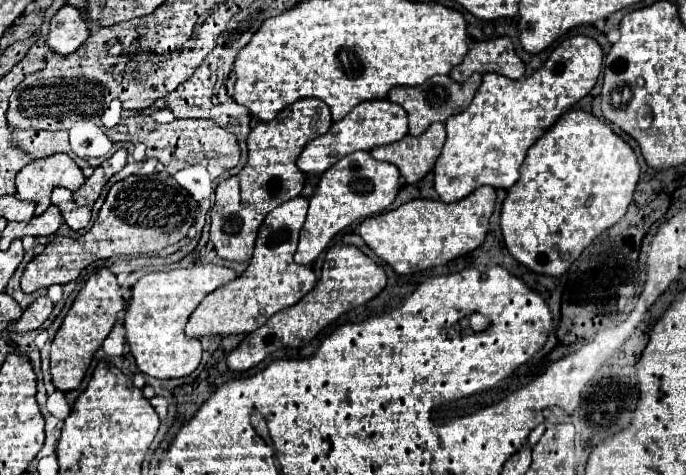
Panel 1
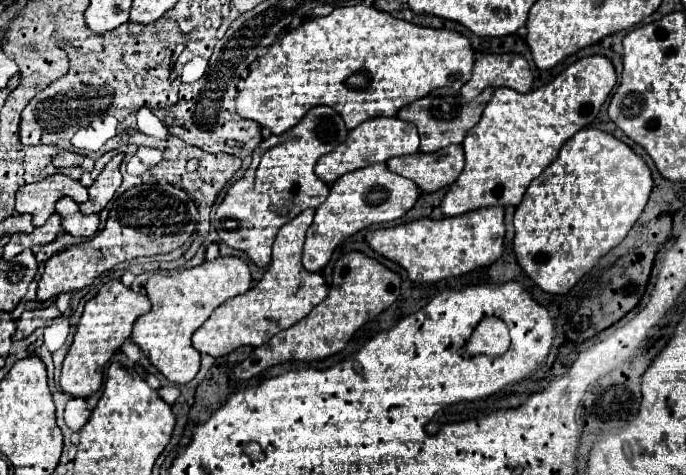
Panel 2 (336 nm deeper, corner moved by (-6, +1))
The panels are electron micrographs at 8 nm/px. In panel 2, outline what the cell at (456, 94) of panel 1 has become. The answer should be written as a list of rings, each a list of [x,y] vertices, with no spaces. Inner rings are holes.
[[[442,87],[442,89],[432,91],[428,97],[422,97],[418,101],[414,101],[412,105],[406,105],[404,109],[400,109],[398,119],[414,123],[418,127],[418,135],[420,135],[420,151],[432,153],[432,151],[448,147],[448,145],[460,145],[464,141],[466,133],[480,121],[486,101],[488,101],[488,95],[484,99],[478,99],[476,103],[468,103],[454,89]]]

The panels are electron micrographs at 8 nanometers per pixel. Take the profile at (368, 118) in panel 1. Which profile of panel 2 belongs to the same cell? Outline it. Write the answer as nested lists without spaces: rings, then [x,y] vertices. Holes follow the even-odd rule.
[[[374,117],[374,119],[364,121],[354,131],[350,131],[346,141],[340,143],[332,153],[320,157],[314,173],[320,181],[332,185],[344,173],[350,173],[350,171],[356,171],[356,169],[362,169],[362,167],[368,167],[368,165],[374,165],[374,163],[386,163],[392,157],[414,155],[414,153],[418,153],[418,145],[420,145],[418,131],[412,123],[402,121],[398,117],[392,117],[392,119]]]

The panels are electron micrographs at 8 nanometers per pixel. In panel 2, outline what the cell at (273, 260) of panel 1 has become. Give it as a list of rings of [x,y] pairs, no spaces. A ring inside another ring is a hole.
[[[306,209],[278,231],[272,251],[272,263],[260,279],[260,283],[256,283],[256,287],[252,287],[248,293],[228,299],[218,309],[214,309],[206,323],[192,335],[192,345],[196,351],[212,357],[222,357],[242,345],[260,347],[268,343],[276,333],[304,319],[316,305],[320,305],[326,299],[326,281],[318,273],[308,273],[302,267],[304,235],[306,229],[312,225],[312,219],[314,209]]]

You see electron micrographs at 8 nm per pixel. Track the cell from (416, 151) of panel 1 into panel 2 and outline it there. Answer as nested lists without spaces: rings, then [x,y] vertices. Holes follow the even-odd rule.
[[[450,145],[436,153],[394,157],[386,165],[392,173],[412,179],[420,191],[432,193],[458,179],[464,169],[464,151],[460,145]]]

